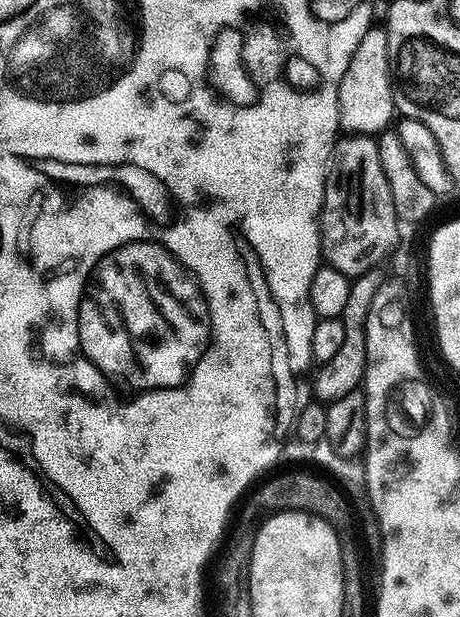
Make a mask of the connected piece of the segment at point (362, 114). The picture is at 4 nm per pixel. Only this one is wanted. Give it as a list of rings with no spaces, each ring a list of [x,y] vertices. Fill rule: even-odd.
[[[373,26],[365,34],[365,38],[361,38],[357,50],[353,50],[353,58],[349,58],[349,70],[345,70],[339,83],[340,129],[344,133],[360,136],[384,131],[397,116],[391,85],[387,29],[383,26]]]

